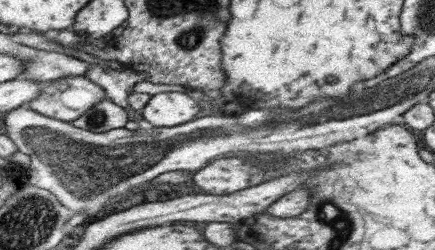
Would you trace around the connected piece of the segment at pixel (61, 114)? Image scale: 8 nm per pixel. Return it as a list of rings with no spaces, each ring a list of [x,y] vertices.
[[[86,76],[60,78],[56,82],[44,82],[42,86],[40,96],[32,100],[28,108],[66,124],[78,120],[84,112],[88,112],[88,108],[102,102],[106,96],[104,90]]]

